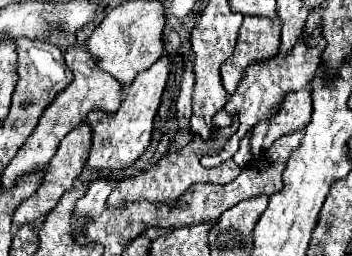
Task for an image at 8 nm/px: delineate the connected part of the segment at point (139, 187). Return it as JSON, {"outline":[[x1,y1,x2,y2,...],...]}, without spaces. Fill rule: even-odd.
{"outline":[[194,137,194,141,190,141,186,147,182,147,180,151,176,151,174,147,168,151,168,155,164,155,152,169,148,169,148,171,144,171,144,173,140,173,140,175,136,175,136,177,132,177,132,179,126,179,126,181,120,181,114,189,112,189,112,193,110,193,110,197,108,197,108,207,120,207,122,203,136,203,136,201,150,201,150,203,176,203,184,193,186,193,186,189,190,187,190,185,194,185,194,183,220,183,220,185,224,185,224,183,230,183,230,181,234,181,234,177,236,175,240,175,240,167,232,161,232,159,228,159,228,161,224,161,222,165,218,165,218,167,214,167,214,169,206,169,206,167,202,167,200,165,200,159,204,157,204,155,208,155,206,153,206,149,208,149,208,145,200,139,200,137]]}

